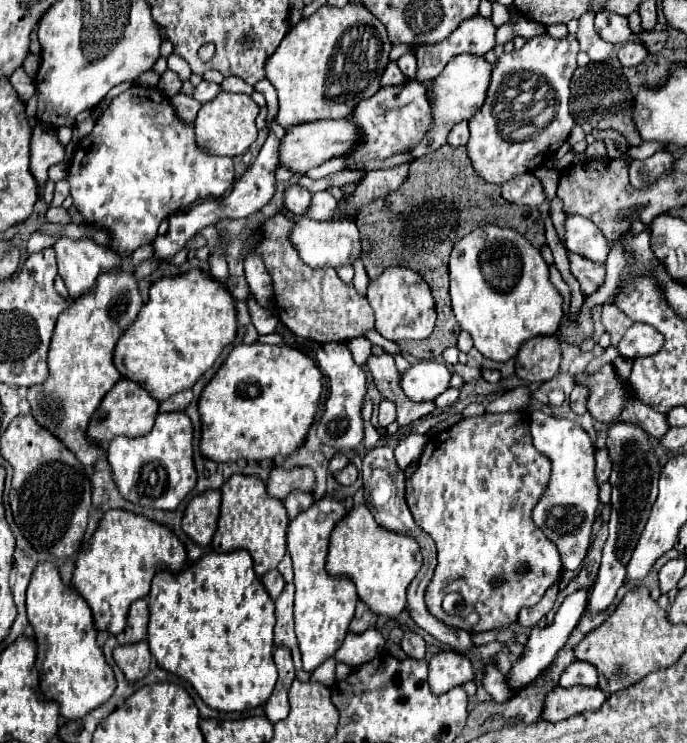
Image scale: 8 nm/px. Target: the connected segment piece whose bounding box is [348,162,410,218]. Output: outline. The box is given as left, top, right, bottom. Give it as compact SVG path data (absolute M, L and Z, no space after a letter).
M410 162L400 164L396 168L390 170L376 170L376 172L368 172L366 178L362 180L362 184L356 188L354 198L350 198L348 208L352 212L352 218L358 214L358 210L366 204L372 202L374 198L386 196L392 190L396 190L410 174Z

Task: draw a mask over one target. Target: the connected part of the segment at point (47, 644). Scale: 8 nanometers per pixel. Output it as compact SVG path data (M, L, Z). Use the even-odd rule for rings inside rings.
M40 562L26 590L26 612L38 646L36 668L40 674L40 690L46 700L58 702L60 716L80 720L104 704L116 688L114 672L96 644L98 632L92 622L90 606L86 606L86 600L82 600L72 586L62 582L54 564Z

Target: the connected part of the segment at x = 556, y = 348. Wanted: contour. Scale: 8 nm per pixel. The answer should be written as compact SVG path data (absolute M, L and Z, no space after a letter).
M556 336L526 340L516 356L516 376L526 382L546 382L558 374L562 350Z

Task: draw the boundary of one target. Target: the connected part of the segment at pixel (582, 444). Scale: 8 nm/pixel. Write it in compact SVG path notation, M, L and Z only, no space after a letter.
M534 410L530 414L532 442L536 450L550 458L550 482L534 506L534 524L558 546L564 570L578 570L590 546L592 522L598 508L598 484L594 480L594 444L576 420L554 418Z

